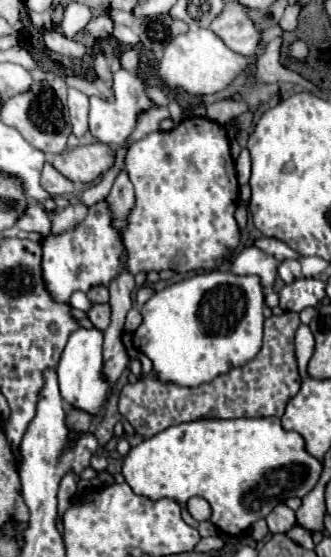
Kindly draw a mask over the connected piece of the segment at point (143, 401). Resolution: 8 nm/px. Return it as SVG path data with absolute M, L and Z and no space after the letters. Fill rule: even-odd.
M283 312L281 316L267 318L263 328L263 348L259 354L241 368L233 368L231 372L221 374L213 382L201 384L197 388L179 388L175 384L161 384L153 376L141 376L139 382L127 384L121 390L119 412L143 438L151 438L173 424L199 418L281 418L287 402L301 388L293 346L299 324L301 320L297 312Z

